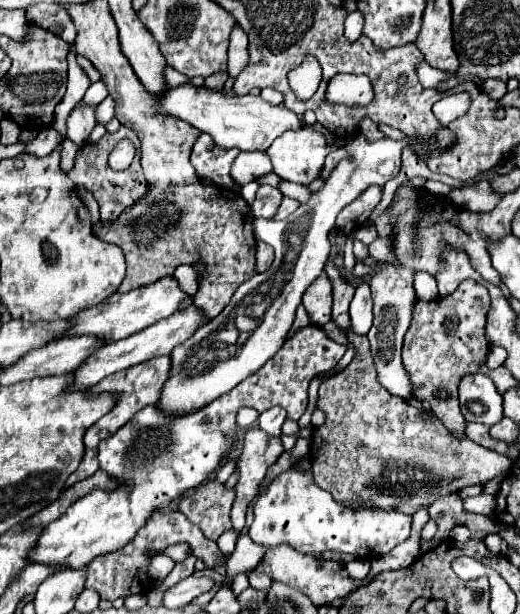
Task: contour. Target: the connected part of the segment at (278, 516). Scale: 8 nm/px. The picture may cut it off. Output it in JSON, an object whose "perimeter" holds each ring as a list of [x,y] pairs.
{"perimeter":[[[289,469],[281,473],[255,503],[255,521],[251,523],[251,539],[257,545],[277,547],[289,543],[299,553],[343,551],[359,559],[373,559],[389,553],[409,537],[411,515],[397,509],[351,509],[337,503],[331,493],[313,483],[311,473]]]}

